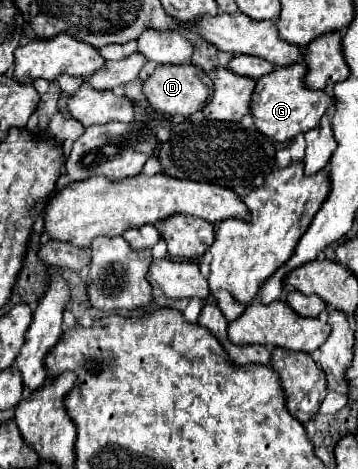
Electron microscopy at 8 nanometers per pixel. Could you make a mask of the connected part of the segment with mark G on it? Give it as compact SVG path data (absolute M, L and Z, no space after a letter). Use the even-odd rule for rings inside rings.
M293 63L289 67L275 67L273 73L257 79L257 87L251 99L251 115L255 117L257 129L261 129L261 133L267 133L267 137L275 137L277 141L285 143L299 133L307 133L315 129L325 111L335 105L335 97L331 97L327 91L305 87L305 73L305 65Z

